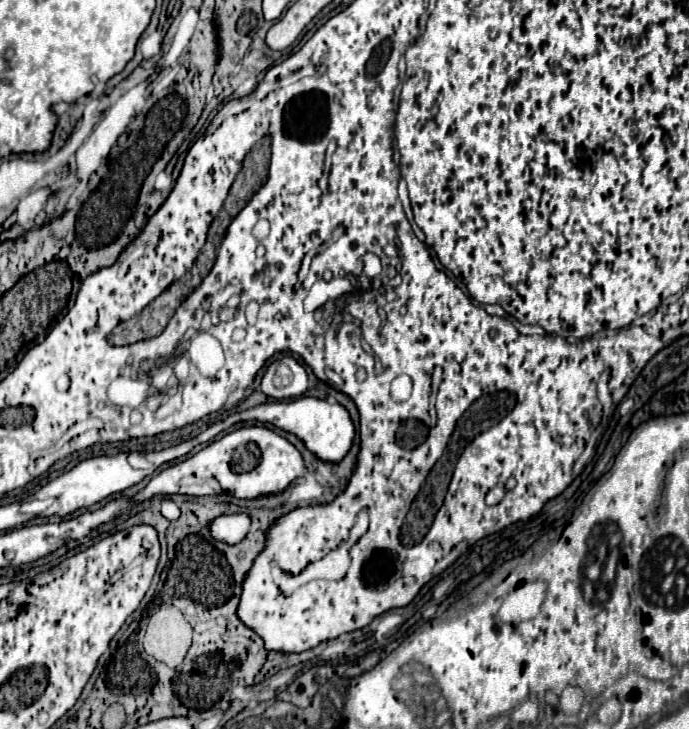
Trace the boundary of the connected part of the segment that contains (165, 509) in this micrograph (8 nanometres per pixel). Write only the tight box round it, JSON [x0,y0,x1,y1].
[161,498,179,522]

